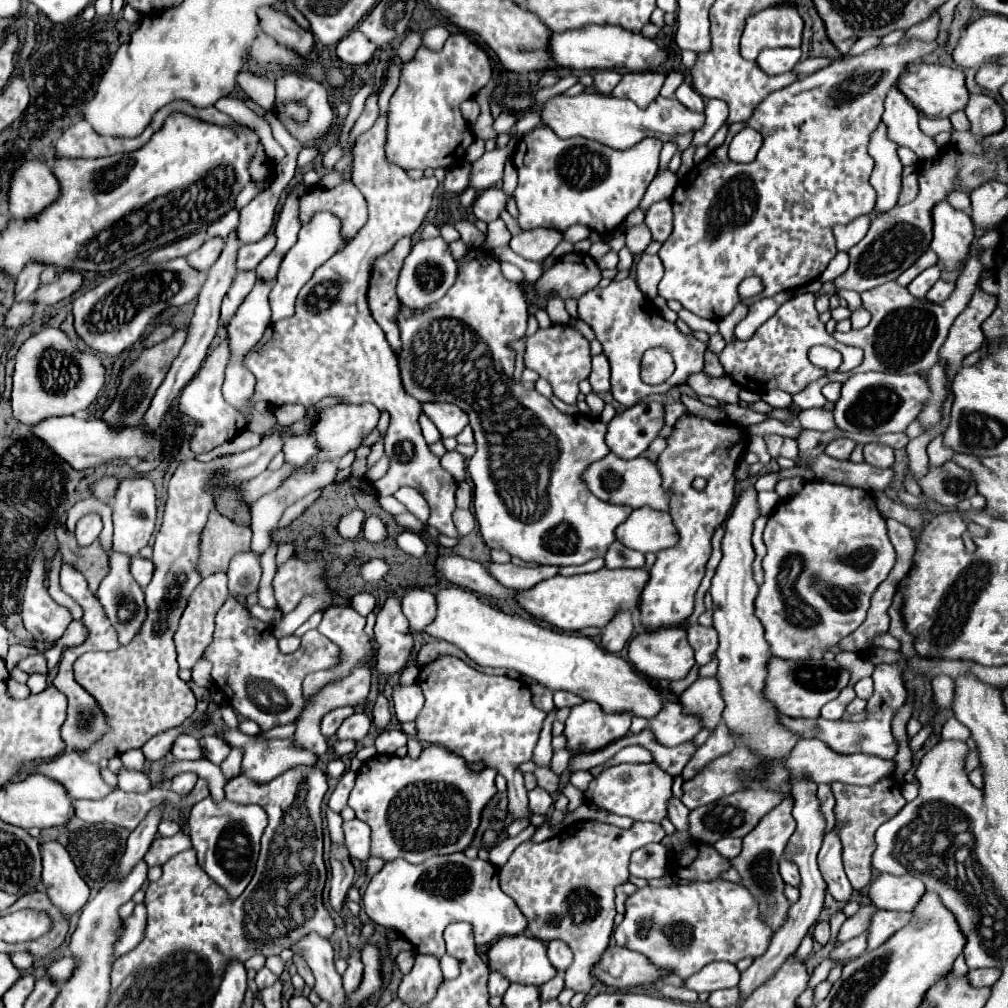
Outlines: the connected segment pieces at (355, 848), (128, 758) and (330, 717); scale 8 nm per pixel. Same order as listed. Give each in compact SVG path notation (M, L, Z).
M352 819L352 821L344 821L342 829L350 855L354 859L366 861L370 857L370 827L360 819Z
M130 749L126 753L120 755L122 763L128 767L128 769L136 769L136 771L144 771L144 757L140 753L140 749Z
M338 707L338 709L328 711L328 713L322 717L322 721L320 721L320 731L322 731L322 735L324 735L324 737L332 737L332 735L338 731L340 723L342 723L348 715L352 715L352 713L354 713L352 707Z

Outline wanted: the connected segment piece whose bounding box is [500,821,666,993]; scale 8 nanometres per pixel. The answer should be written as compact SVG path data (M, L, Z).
M578 821L570 827L564 827L558 835L534 843L524 841L514 849L508 863L500 869L500 887L502 891L514 899L526 921L530 923L530 931L540 941L552 941L552 939L564 939L572 953L574 961L570 969L564 973L564 987L572 989L574 993L588 993L594 985L592 969L598 965L604 949L608 947L612 929L614 929L614 887L628 881L628 865L630 855L638 847L644 847L648 843L658 843L664 839L664 829L658 823L634 823L630 829L620 829L614 825L606 825L600 821Z

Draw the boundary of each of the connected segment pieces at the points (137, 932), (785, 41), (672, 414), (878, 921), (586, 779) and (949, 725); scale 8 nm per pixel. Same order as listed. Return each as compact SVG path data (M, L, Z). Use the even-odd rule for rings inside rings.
M136 905L134 913L124 919L124 935L122 935L120 943L116 945L116 957L124 955L128 949L136 947L144 939L144 931L146 931L146 907Z
M794 5L770 7L748 17L740 41L742 57L754 61L766 47L800 47L802 25Z
M666 401L664 405L664 425L672 427L676 423L676 417L684 415L686 407L682 407L678 401Z
M874 911L870 917L870 927L868 927L868 949L880 947L886 939L890 939L904 923L908 923L910 913L900 913L900 911Z
M576 771L570 775L570 783L578 789L578 791L586 791L588 783L592 781L592 775L588 771Z
M954 716L943 725L941 734L943 739L954 739L964 742L970 737L968 728L961 724Z

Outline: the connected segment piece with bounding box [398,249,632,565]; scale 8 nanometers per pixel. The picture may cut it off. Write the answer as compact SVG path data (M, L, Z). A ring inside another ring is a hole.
M468 249L460 259L456 283L440 301L422 311L400 305L400 379L404 391L420 403L456 403L468 413L476 437L476 453L466 469L474 481L476 521L488 547L506 549L512 557L540 565L584 565L590 559L604 557L616 541L616 527L628 519L632 507L600 501L580 479L588 463L610 453L604 443L606 423L580 413L562 415L546 397L534 389L524 389L512 377L516 361L512 343L524 337L526 319L528 303L520 285L502 275L500 263L486 249ZM510 507L520 507L520 511L512 513Z

